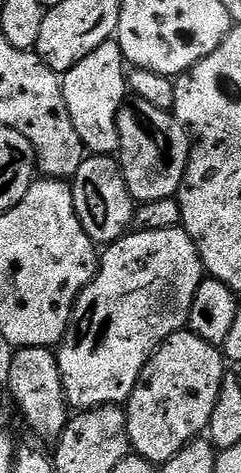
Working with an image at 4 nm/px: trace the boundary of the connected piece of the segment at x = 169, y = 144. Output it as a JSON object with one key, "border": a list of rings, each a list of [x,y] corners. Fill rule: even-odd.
{"border":[[[129,98],[122,104],[117,115],[117,129],[121,139],[121,169],[134,201],[176,197],[185,177],[191,137],[172,111],[151,106],[151,102]]]}

